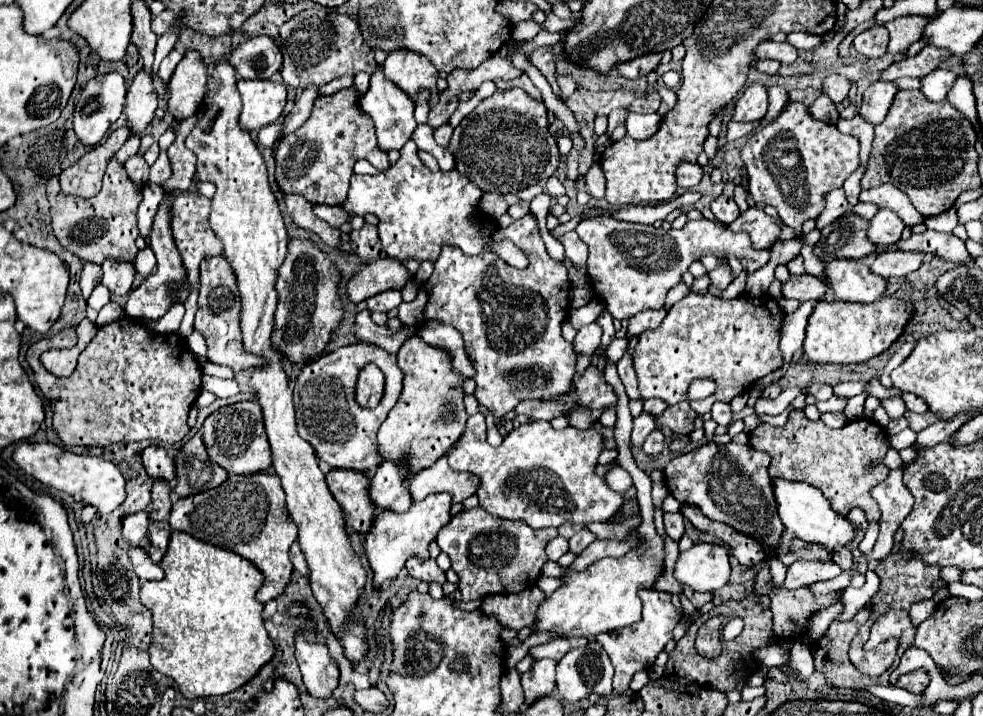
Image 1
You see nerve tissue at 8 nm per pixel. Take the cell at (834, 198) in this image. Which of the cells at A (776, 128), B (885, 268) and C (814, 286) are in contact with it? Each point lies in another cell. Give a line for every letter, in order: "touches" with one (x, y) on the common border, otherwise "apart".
A: touches (824, 201)
B: apart
C: apart

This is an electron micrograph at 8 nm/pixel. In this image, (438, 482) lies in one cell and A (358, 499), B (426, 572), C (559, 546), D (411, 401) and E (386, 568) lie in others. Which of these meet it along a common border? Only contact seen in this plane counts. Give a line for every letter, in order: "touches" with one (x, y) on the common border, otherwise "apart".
A: apart
B: apart
C: apart
D: touches (429, 466)
E: touches (436, 493)

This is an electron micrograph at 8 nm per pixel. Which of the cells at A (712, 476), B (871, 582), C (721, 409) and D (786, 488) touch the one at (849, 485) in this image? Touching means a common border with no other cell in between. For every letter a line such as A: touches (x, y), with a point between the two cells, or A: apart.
A: touches (765, 453)
B: apart
C: apart
D: touches (815, 487)

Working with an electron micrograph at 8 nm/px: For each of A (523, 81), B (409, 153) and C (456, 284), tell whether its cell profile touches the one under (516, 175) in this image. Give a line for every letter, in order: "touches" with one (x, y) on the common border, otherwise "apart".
A: touches (526, 93)
B: touches (469, 179)
C: apart

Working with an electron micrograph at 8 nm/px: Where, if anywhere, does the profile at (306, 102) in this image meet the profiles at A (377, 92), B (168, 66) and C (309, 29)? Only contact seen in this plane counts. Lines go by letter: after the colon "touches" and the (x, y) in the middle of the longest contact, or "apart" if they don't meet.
A: apart
B: apart
C: touches (311, 86)

